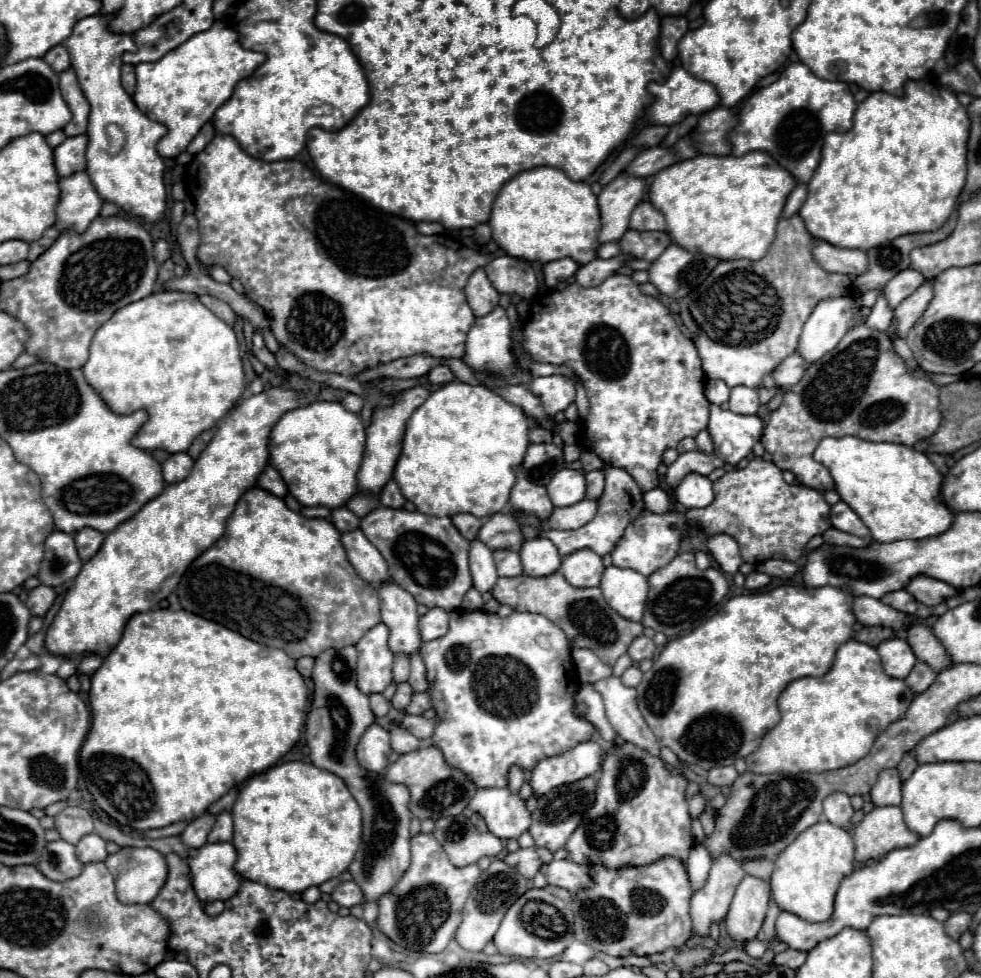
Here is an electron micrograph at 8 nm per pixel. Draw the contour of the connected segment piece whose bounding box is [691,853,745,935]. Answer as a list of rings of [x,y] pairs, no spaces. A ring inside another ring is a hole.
[[[729,853],[711,857],[711,863],[705,887],[691,897],[691,921],[697,935],[709,935],[709,925],[727,915],[733,893],[745,877],[745,871]]]

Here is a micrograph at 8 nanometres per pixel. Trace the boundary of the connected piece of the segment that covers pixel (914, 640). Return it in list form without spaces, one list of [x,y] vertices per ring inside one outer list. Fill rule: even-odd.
[[[913,625],[911,629],[907,629],[907,641],[909,641],[913,653],[917,655],[917,659],[925,661],[935,671],[943,671],[943,669],[953,667],[951,657],[947,655],[945,647],[935,637],[935,633],[931,631],[931,627]],[[935,659],[937,659],[937,663],[935,663]]]

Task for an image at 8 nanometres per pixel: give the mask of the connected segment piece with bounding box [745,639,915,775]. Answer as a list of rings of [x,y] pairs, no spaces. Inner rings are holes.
[[[849,639],[837,649],[835,663],[829,673],[825,673],[823,677],[803,677],[787,685],[787,689],[781,693],[777,701],[781,721],[763,737],[763,743],[757,749],[757,753],[751,753],[745,759],[747,771],[759,775],[771,775],[771,773],[797,775],[797,773],[823,773],[823,771],[833,771],[833,769],[853,765],[869,753],[873,741],[891,723],[895,723],[907,713],[913,699],[915,693],[903,679],[885,675],[875,647]]]

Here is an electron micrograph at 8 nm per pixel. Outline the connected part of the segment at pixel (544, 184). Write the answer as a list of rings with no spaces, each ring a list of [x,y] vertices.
[[[535,167],[507,181],[493,203],[489,219],[495,243],[511,257],[549,263],[569,257],[585,265],[597,257],[601,247],[601,215],[597,197],[589,183],[571,181],[557,167]]]

